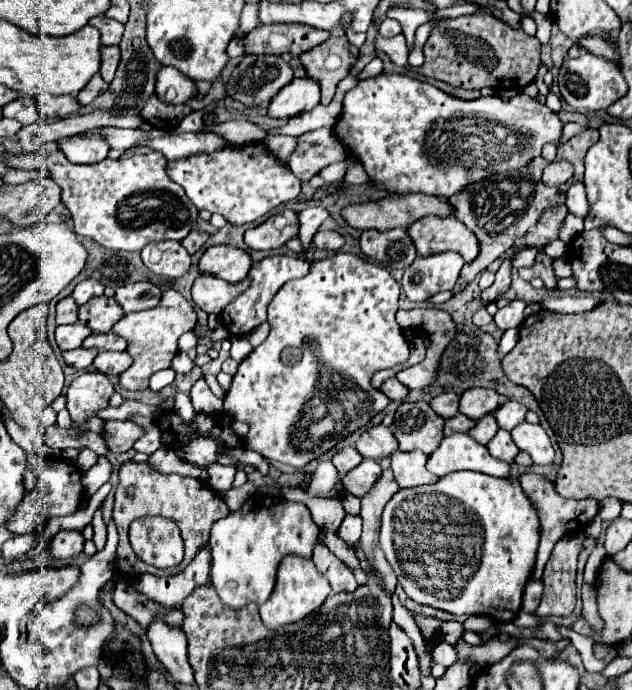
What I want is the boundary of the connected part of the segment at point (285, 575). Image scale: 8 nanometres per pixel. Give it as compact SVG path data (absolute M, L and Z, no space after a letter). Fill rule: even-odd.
M287 555L279 565L277 585L275 585L269 601L265 601L259 607L261 619L267 625L267 629L279 629L279 627L285 627L289 623L301 621L311 611L319 609L329 593L331 593L329 581L315 569L311 559L305 559L305 557L299 557L299 555Z

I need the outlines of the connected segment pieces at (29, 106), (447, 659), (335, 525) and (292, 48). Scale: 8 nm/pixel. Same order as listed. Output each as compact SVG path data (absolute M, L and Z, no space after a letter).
M21 95L19 99L7 103L3 107L3 117L21 121L21 125L33 125L33 123L37 123L41 119L39 109L35 105L35 99L27 97L27 95Z
M441 641L441 643L437 643L433 647L433 661L435 663L441 663L441 665L449 667L451 663L455 663L455 659L457 659L457 655L455 655L455 651L453 651L453 647L449 643Z
M301 489L283 491L283 497L307 506L314 523L324 531L336 532L346 515L341 501L310 498Z
M259 25L245 35L245 53L253 55L301 55L331 37L329 31L307 25Z

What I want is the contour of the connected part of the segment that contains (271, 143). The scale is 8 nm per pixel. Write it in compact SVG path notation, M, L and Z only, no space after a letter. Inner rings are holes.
M275 135L275 137L267 137L265 139L265 145L267 149L279 157L279 161L287 163L287 157L291 157L291 153L295 151L295 145L299 143L299 137L281 137L281 135Z

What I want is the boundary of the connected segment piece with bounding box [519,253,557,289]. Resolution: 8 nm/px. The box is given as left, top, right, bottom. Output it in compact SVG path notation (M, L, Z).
M539 253L537 259L535 259L535 265L529 267L529 269L519 269L519 275L521 275L523 279L529 279L529 281L531 281L533 277L539 277L539 279L543 279L543 283L545 283L547 289L553 289L555 283L557 283L557 277L553 275L551 261L553 261L553 259L551 259L549 255Z

